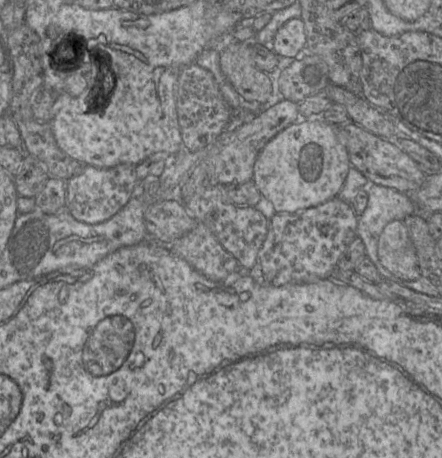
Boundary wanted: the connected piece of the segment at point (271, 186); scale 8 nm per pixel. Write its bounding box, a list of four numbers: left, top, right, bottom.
[253,117,350,213]

